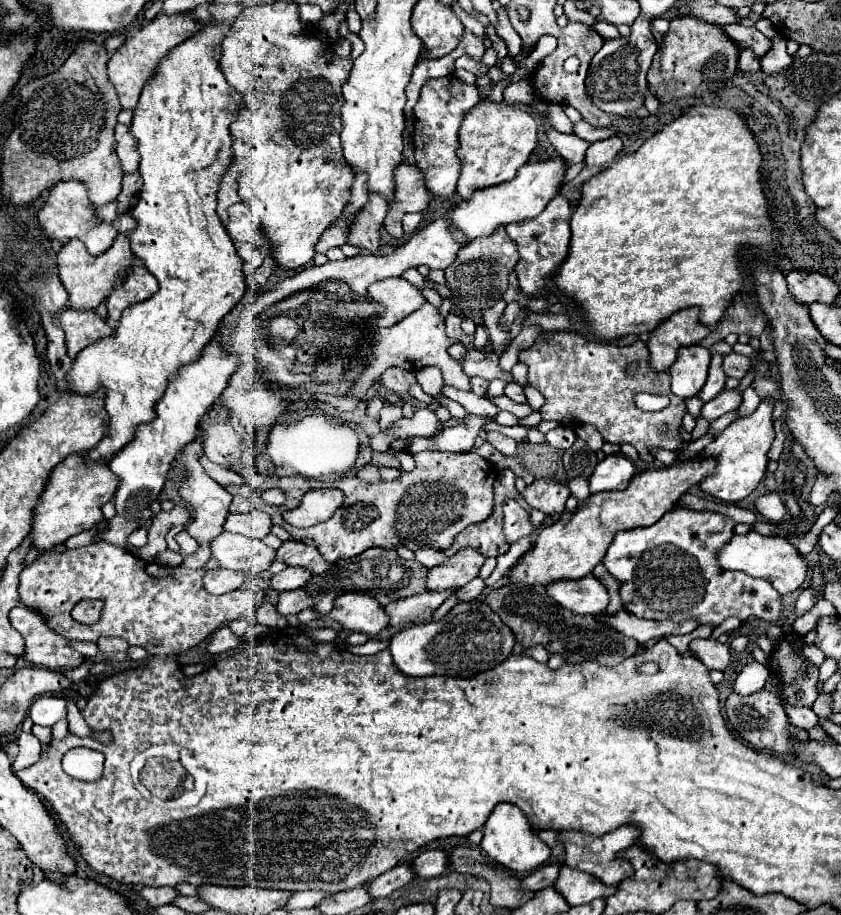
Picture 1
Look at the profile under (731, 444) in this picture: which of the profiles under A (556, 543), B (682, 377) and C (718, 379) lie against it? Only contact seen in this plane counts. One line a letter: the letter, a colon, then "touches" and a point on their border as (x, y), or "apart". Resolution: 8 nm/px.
A: touches (713, 467)
B: apart
C: apart

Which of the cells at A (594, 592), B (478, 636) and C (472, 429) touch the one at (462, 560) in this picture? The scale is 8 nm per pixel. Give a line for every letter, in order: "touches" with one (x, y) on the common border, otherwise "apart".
A: apart
B: apart
C: apart

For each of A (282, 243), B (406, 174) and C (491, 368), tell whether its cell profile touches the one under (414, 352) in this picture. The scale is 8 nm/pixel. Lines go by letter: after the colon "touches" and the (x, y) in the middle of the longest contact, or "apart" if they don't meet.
A: apart
B: apart
C: touches (464, 369)

